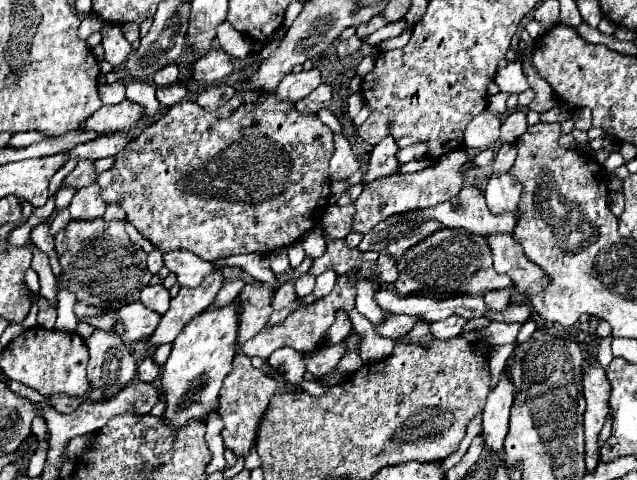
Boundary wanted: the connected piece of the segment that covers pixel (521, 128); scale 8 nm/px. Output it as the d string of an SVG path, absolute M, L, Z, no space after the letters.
M512 111L504 123L502 123L502 133L500 133L500 141L502 143L514 143L520 135L524 135L528 129L528 121L526 121L526 113L522 111Z

